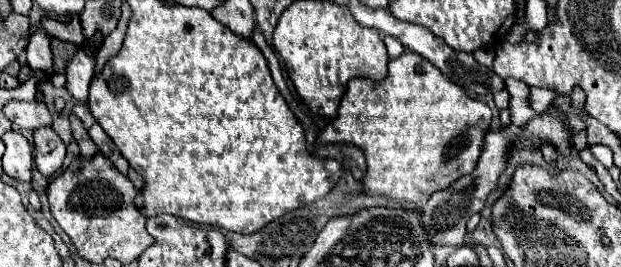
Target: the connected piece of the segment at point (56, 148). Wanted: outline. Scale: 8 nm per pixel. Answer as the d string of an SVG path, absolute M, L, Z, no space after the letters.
M47 126L47 128L39 128L33 132L33 142L35 142L35 166L37 170L49 178L53 176L65 158L65 144L59 138L59 134Z

